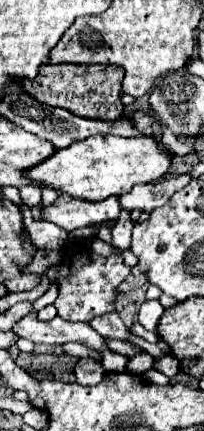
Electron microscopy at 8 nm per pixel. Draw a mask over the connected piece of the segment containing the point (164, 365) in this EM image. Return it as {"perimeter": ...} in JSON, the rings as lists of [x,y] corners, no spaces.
{"perimeter":[[[165,354],[163,358],[157,358],[157,360],[155,360],[155,370],[159,370],[159,372],[167,374],[169,378],[173,378],[181,368],[179,368],[179,362],[177,362],[175,356]]]}

